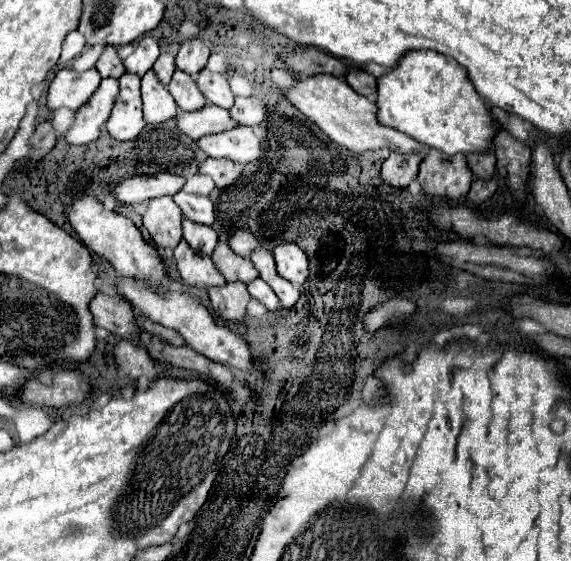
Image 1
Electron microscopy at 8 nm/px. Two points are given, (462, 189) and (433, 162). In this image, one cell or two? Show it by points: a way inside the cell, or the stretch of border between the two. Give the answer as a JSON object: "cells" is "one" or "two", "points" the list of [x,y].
{"cells":"one","points":[[463,178],[456,175]]}

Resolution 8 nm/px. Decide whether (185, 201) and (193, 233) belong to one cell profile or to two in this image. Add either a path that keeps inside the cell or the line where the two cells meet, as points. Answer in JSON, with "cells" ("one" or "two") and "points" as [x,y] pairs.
{"cells":"two","points":[[183,217],[186,217],[188,220],[191,220],[192,222],[197,222],[198,224],[205,224],[206,226],[211,227],[214,226]]}

